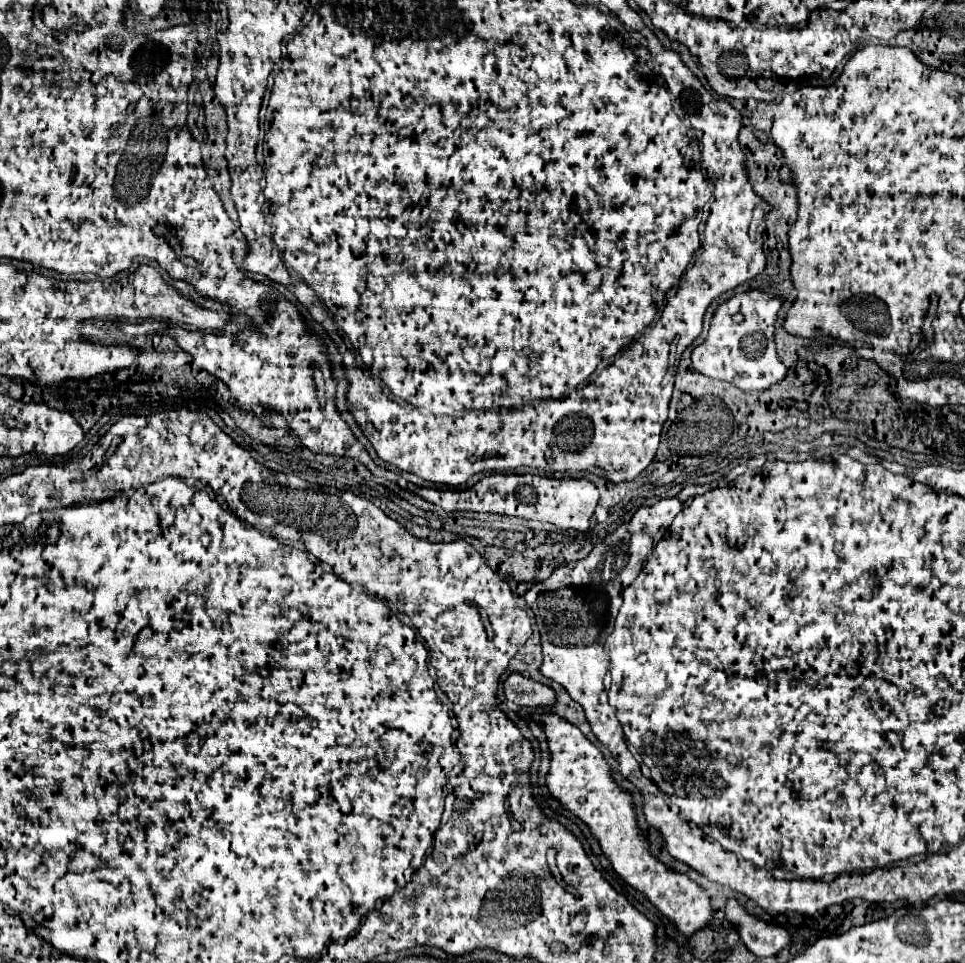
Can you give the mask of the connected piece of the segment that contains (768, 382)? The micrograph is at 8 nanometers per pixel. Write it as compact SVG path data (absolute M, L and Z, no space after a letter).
M758 289L729 297L715 311L707 339L693 349L693 367L711 379L733 383L741 391L765 391L781 383L787 377L787 367L777 357L775 321L783 303L783 297Z

